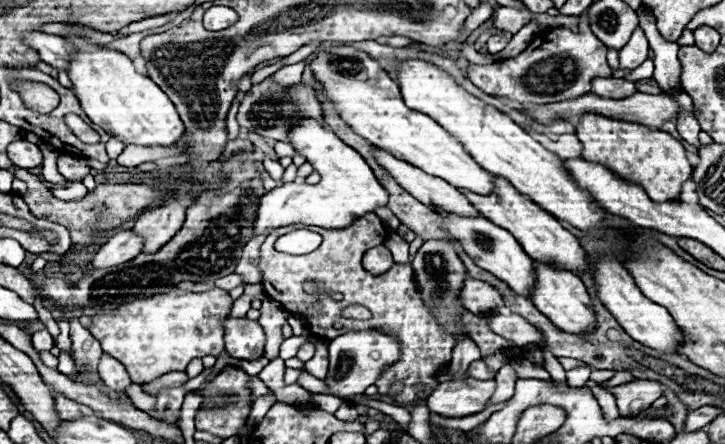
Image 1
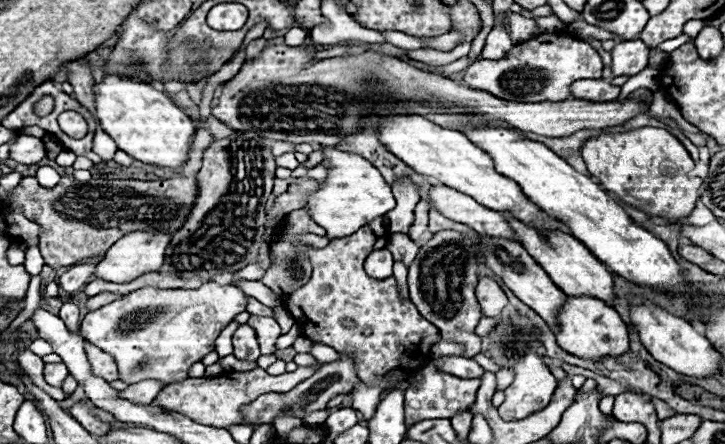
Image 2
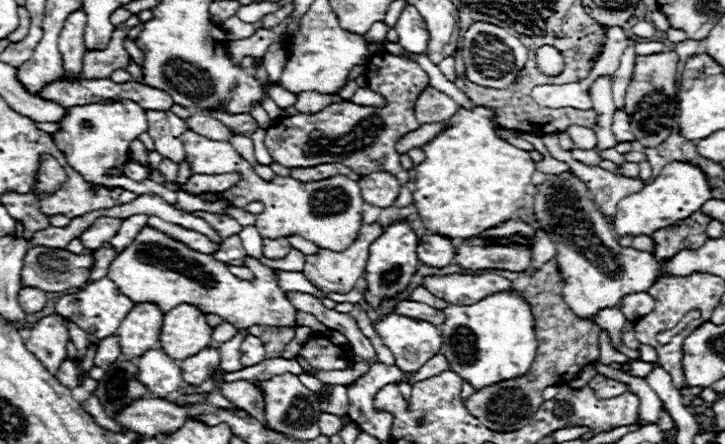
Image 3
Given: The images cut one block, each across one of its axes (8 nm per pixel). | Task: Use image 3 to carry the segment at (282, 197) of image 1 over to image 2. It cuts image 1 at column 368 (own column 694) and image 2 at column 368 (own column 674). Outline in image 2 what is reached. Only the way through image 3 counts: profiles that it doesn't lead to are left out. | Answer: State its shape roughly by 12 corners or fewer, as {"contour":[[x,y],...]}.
{"contour":[[324,146],[328,178],[304,208],[328,238],[394,208],[362,156]]}

